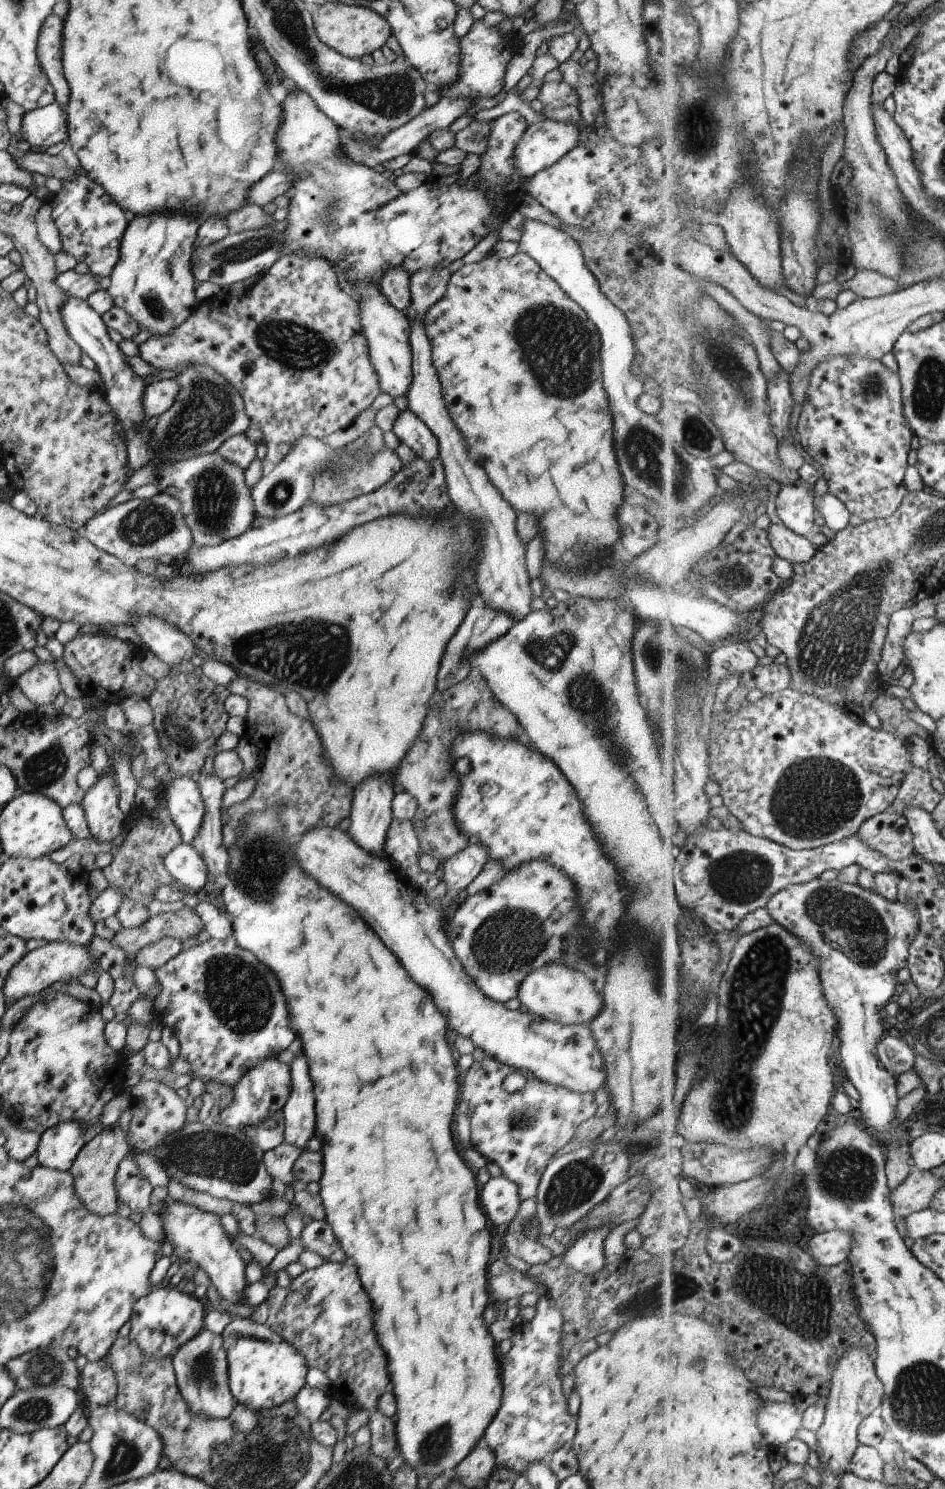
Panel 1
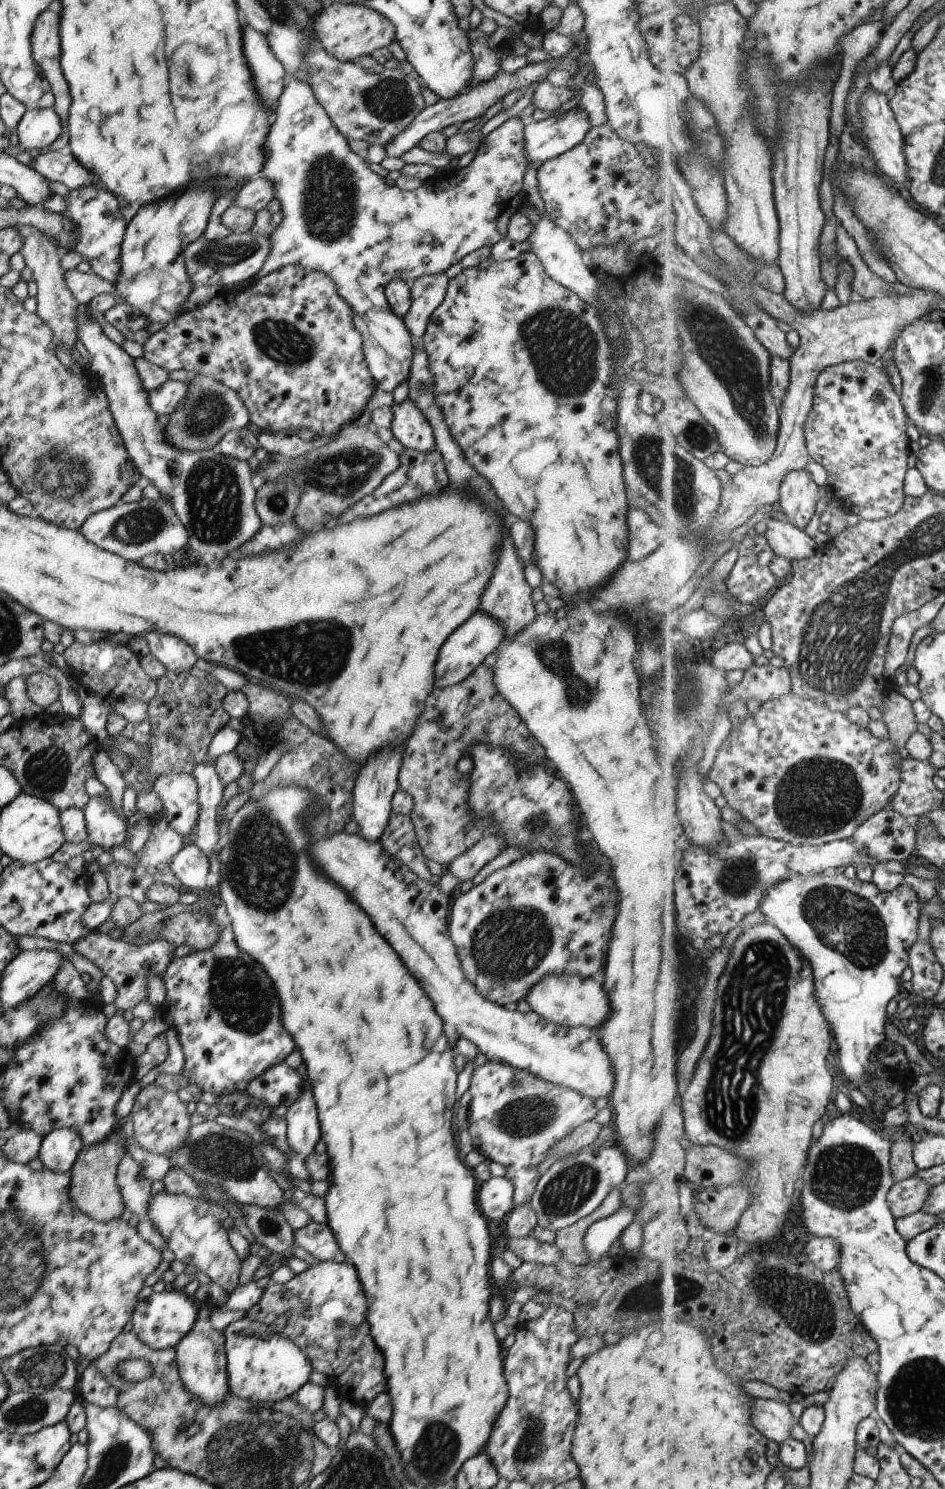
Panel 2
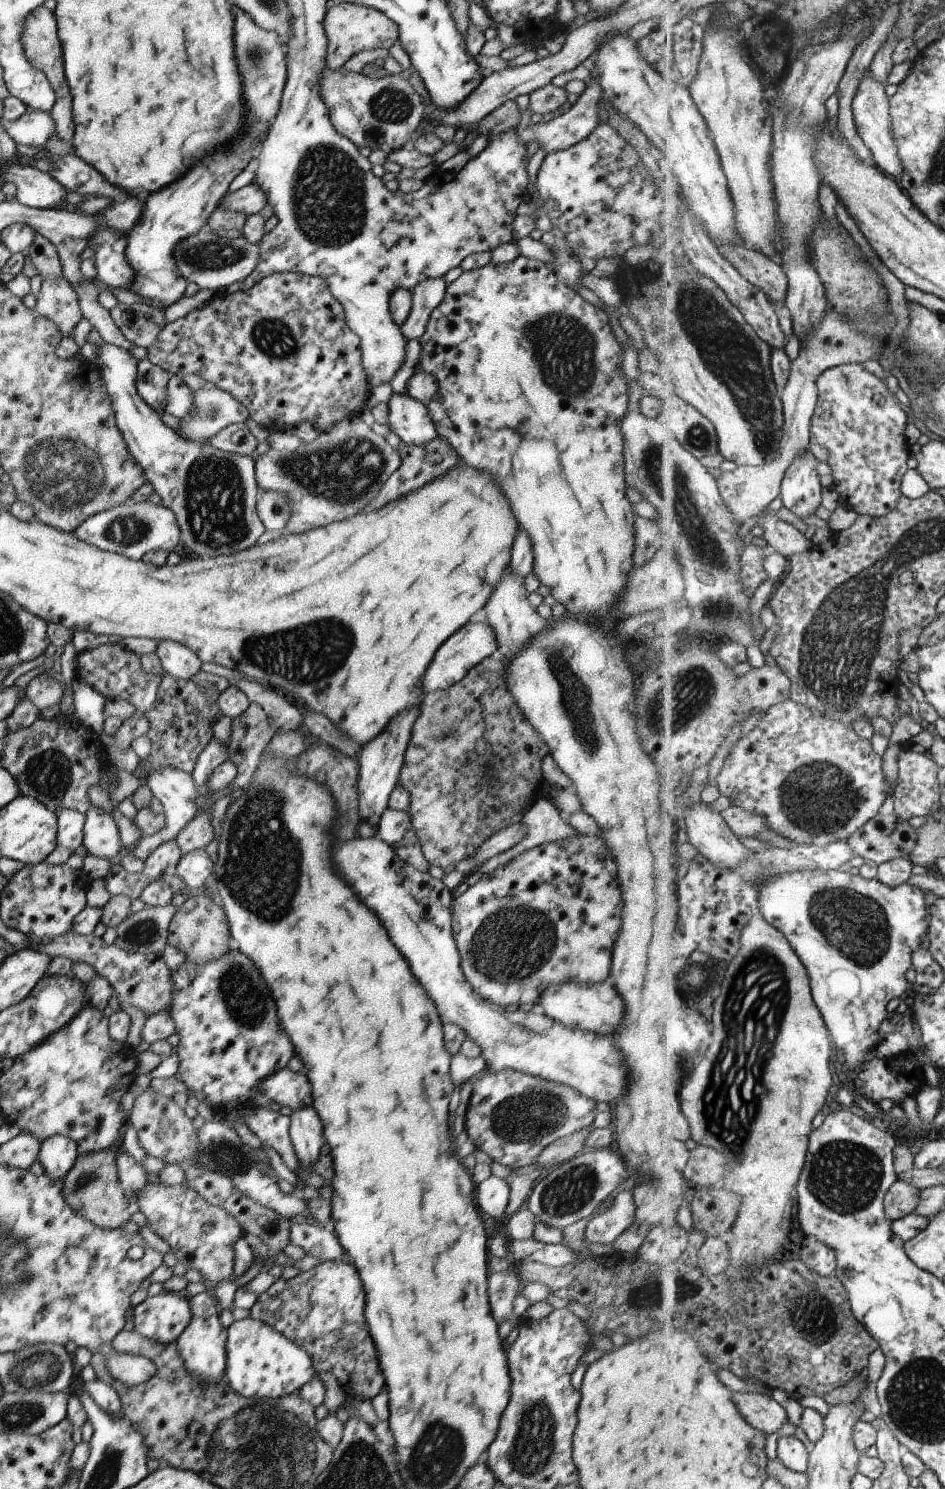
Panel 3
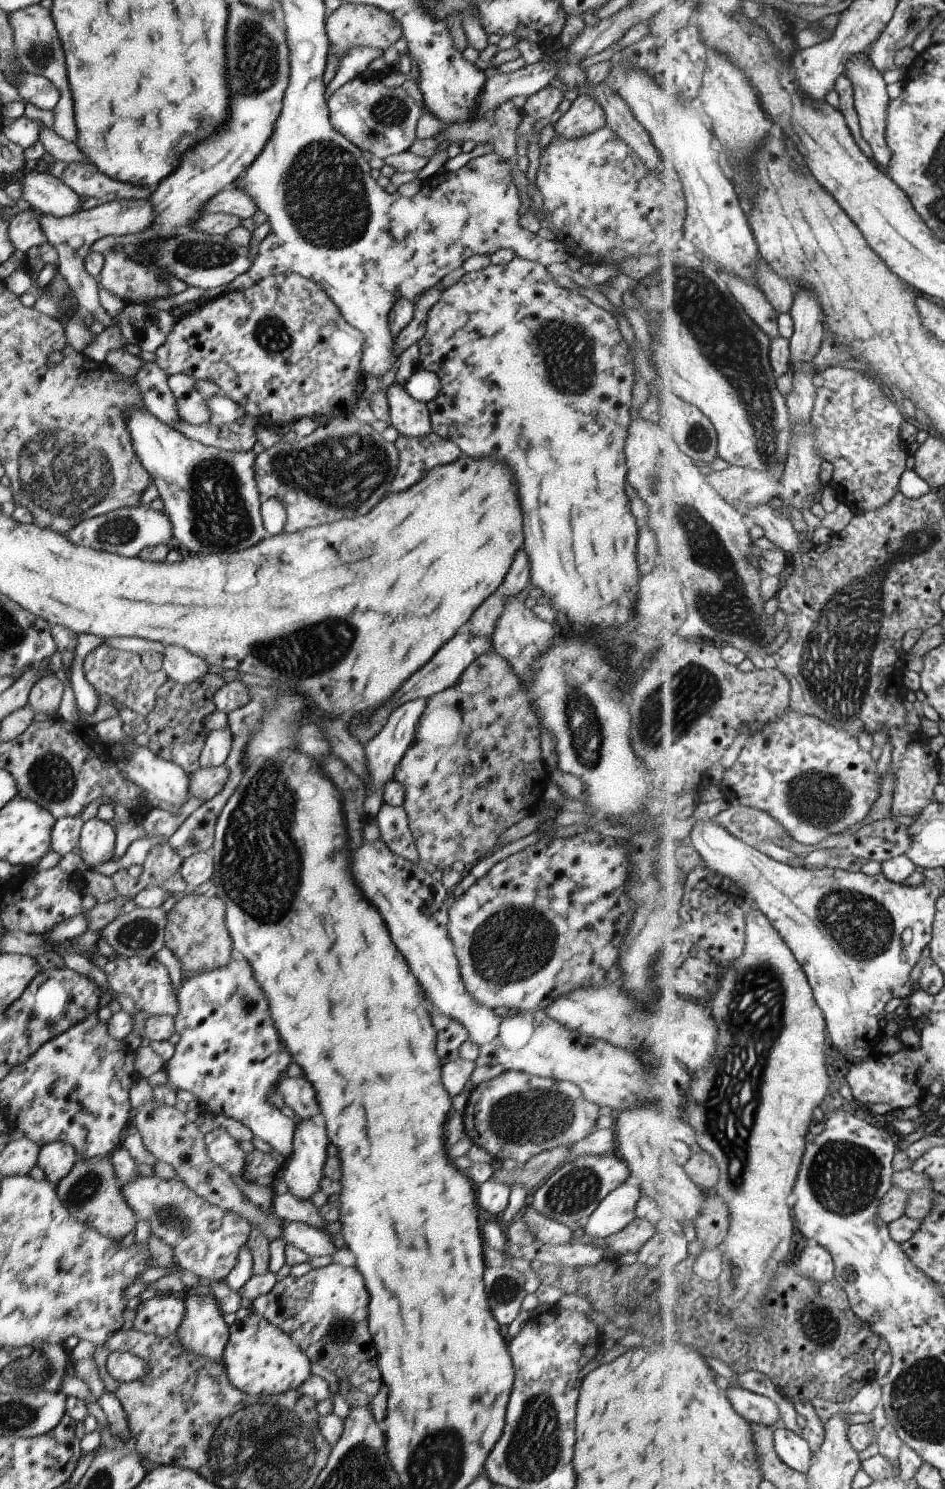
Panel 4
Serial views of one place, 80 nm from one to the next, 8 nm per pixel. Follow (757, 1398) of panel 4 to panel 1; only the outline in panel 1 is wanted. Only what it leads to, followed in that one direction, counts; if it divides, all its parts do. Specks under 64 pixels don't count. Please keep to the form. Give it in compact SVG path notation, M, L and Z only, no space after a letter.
M765 1402L758 1420L762 1433L771 1448L783 1446L796 1438L799 1429L804 1426L804 1412L801 1413L789 1402Z

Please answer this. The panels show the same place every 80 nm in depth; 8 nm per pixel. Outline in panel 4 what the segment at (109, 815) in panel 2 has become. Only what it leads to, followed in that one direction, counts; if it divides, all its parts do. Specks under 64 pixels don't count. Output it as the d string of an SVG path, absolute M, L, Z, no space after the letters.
M93 818L84 822L76 844L84 866L92 869L111 859L115 837L114 829L102 820Z

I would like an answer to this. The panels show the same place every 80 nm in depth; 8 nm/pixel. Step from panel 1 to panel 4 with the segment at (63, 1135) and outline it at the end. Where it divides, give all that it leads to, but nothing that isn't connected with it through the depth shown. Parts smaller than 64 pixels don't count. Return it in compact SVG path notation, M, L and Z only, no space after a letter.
M55 1141L43 1145L38 1150L36 1165L43 1171L44 1178L50 1184L58 1184L69 1174L75 1164L74 1160L74 1148L63 1141Z

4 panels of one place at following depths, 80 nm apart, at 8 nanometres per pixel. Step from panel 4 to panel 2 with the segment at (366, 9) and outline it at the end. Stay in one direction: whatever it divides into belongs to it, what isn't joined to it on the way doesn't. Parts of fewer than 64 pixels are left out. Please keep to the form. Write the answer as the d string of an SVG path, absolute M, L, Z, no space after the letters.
M332 3L327 8L319 9L312 19L312 32L320 46L336 60L355 61L360 56L371 54L394 40L394 28L375 10L360 6Z

